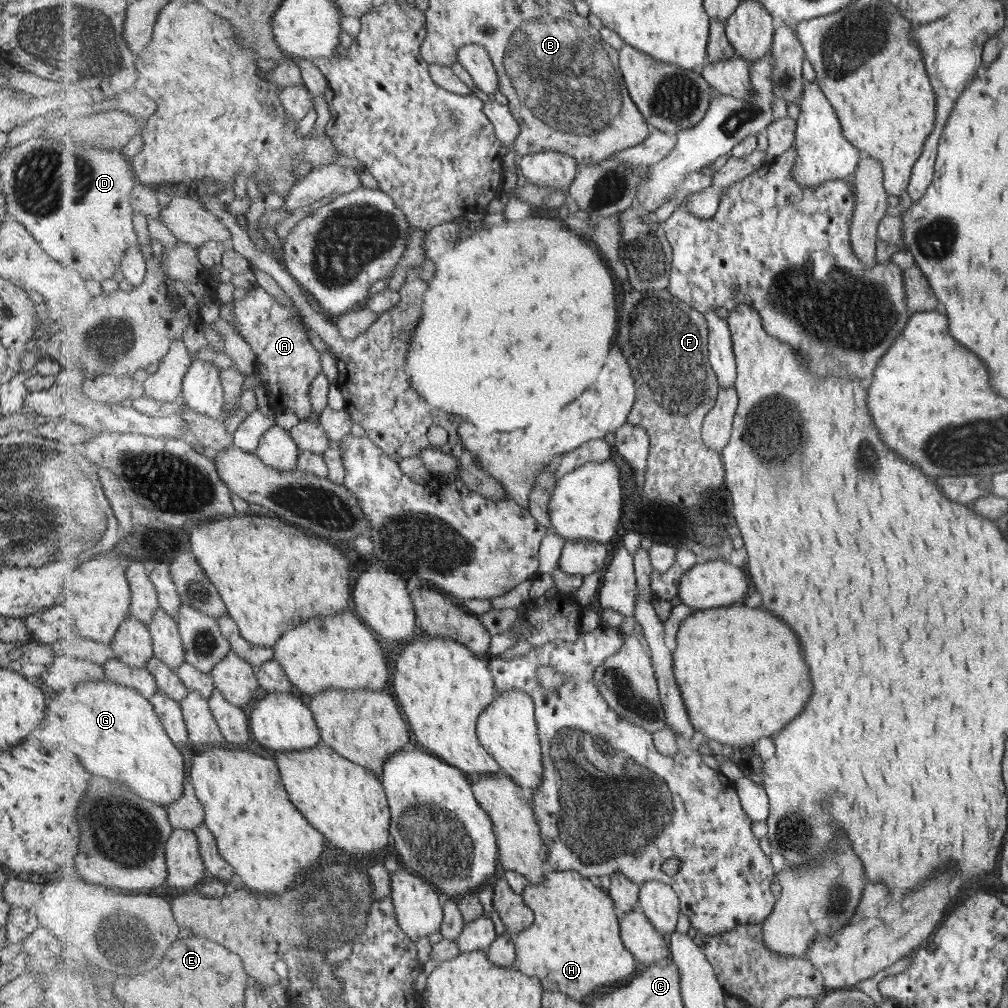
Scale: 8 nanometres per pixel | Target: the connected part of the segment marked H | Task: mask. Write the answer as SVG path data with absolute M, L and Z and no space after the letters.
M550 869L544 877L542 883L530 882L522 894L527 906L534 910L535 920L530 929L516 934L515 968L525 976L541 979L543 990L563 993L584 1005L587 1004L587 998L603 992L599 986L623 984L623 980L633 976L633 972L637 970L636 959L624 946L620 927L621 914L608 891L595 886L589 878L575 869Z

